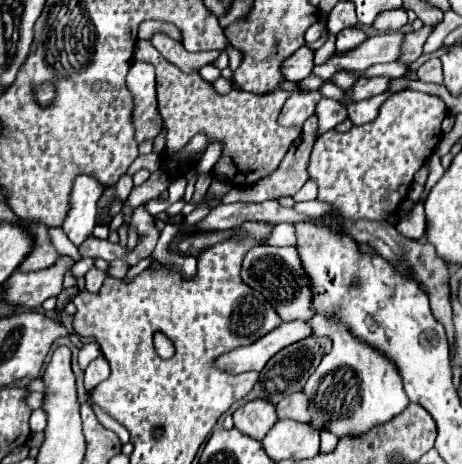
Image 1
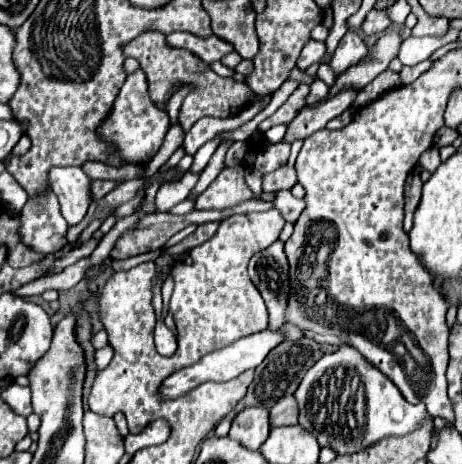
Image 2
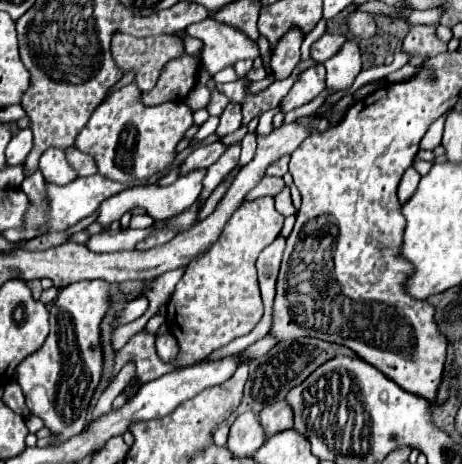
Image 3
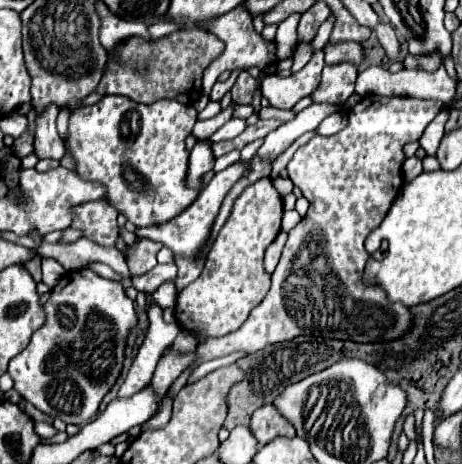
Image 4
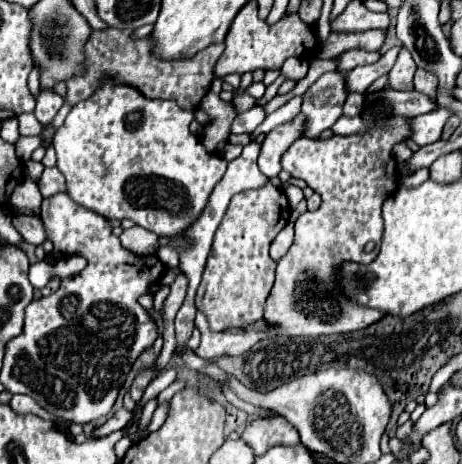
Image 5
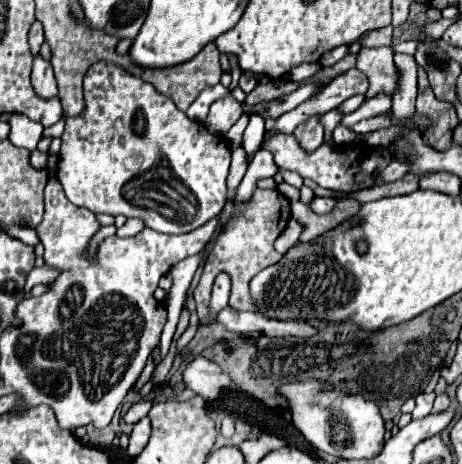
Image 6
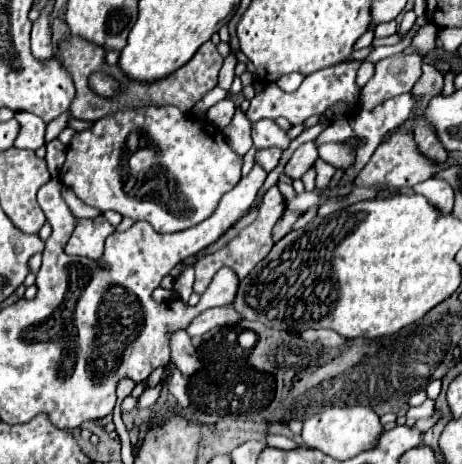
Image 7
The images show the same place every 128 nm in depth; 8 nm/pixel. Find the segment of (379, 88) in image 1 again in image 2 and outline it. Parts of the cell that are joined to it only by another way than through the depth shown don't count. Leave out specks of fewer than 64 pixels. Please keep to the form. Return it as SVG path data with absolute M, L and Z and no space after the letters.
M342 88L330 100L302 110L294 118L294 122L288 126L284 142L294 142L294 140L300 140L300 138L308 138L316 130L322 130L332 118L340 116L344 110L348 110L352 106L352 100L356 100L356 92L358 92L358 88Z

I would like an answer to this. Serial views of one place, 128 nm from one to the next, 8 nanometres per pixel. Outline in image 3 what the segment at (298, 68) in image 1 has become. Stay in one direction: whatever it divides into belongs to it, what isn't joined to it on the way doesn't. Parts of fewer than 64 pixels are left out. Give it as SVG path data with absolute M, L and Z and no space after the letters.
M326 32L322 38L318 38L318 40L312 44L312 48L310 48L310 58L322 64L322 62L326 62L330 56L334 56L344 42L346 42L346 36Z

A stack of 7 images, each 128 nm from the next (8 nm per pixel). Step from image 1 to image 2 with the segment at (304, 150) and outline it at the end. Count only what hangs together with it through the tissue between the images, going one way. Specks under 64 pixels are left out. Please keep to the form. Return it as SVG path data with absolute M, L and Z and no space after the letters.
M288 164L280 166L278 170L266 174L262 178L262 190L264 192L276 192L276 190L292 190L292 186L298 182L296 170Z

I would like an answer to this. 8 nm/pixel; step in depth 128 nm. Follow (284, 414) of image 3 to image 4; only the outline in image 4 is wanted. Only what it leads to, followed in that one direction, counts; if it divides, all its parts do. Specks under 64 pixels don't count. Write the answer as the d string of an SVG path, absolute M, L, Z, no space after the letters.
M264 404L262 408L258 408L250 420L250 430L252 434L258 438L258 444L264 446L270 440L278 438L278 436L288 436L292 438L296 432L292 428L292 424L280 416L280 412L276 410L274 404Z

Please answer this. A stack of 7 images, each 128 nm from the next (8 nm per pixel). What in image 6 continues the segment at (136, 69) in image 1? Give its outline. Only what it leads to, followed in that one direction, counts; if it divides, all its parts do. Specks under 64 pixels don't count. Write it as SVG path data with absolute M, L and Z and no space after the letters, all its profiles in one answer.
M96 62L94 66L90 66L86 78L84 78L84 112L80 116L72 116L66 118L66 126L62 132L62 146L60 146L60 160L58 160L58 180L64 186L66 198L82 208L88 208L94 214L110 214L110 216L118 216L124 214L126 218L140 218L148 228L162 232L162 234L186 234L192 232L200 226L204 226L208 220L212 220L214 216L218 216L226 204L226 176L230 170L230 148L226 146L224 138L212 136L204 124L190 120L184 112L180 112L174 102L162 94L158 94L154 90L152 84L144 82L142 78L132 76L130 72L126 72L124 68L112 64L112 62Z

